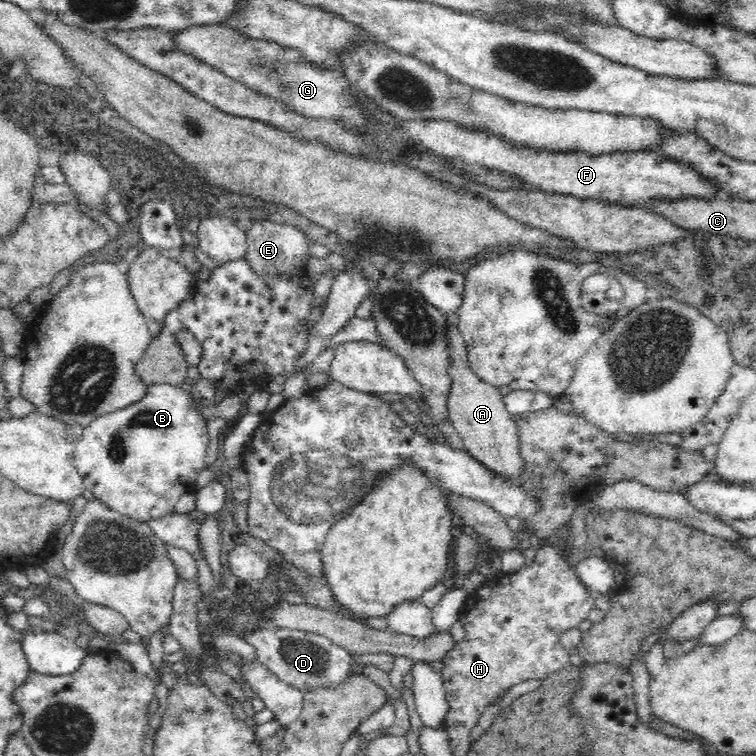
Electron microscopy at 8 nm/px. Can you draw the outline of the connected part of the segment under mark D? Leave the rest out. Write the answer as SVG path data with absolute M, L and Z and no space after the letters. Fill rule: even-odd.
M267 624L254 629L242 629L237 632L237 636L253 648L256 658L282 682L301 691L317 684L337 685L343 678L357 673L357 666L350 661L350 652L313 632Z

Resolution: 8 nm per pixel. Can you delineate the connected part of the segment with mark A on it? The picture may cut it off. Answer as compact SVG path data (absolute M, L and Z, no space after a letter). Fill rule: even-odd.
M452 317L448 318L443 338L446 341L450 368L447 375L451 378L450 390L447 396L447 418L458 431L467 450L474 458L482 461L492 471L504 475L510 480L519 480L523 471L524 461L518 451L518 431L516 424L510 419L499 387L494 386L474 373L469 366L466 343Z

